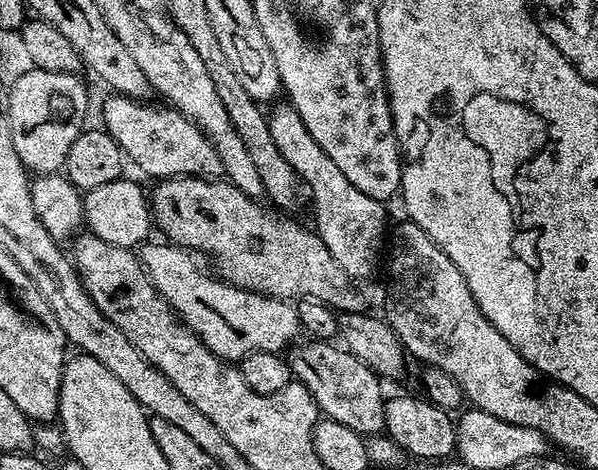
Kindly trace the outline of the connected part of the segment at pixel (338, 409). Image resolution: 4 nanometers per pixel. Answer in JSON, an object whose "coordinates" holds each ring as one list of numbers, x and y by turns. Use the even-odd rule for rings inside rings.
{"coordinates":[[306,341,291,346,288,351,290,374,312,393,319,412,340,425,348,425,358,435,381,435,386,430,384,409,387,396,382,395,383,380,364,361,330,341]]}

